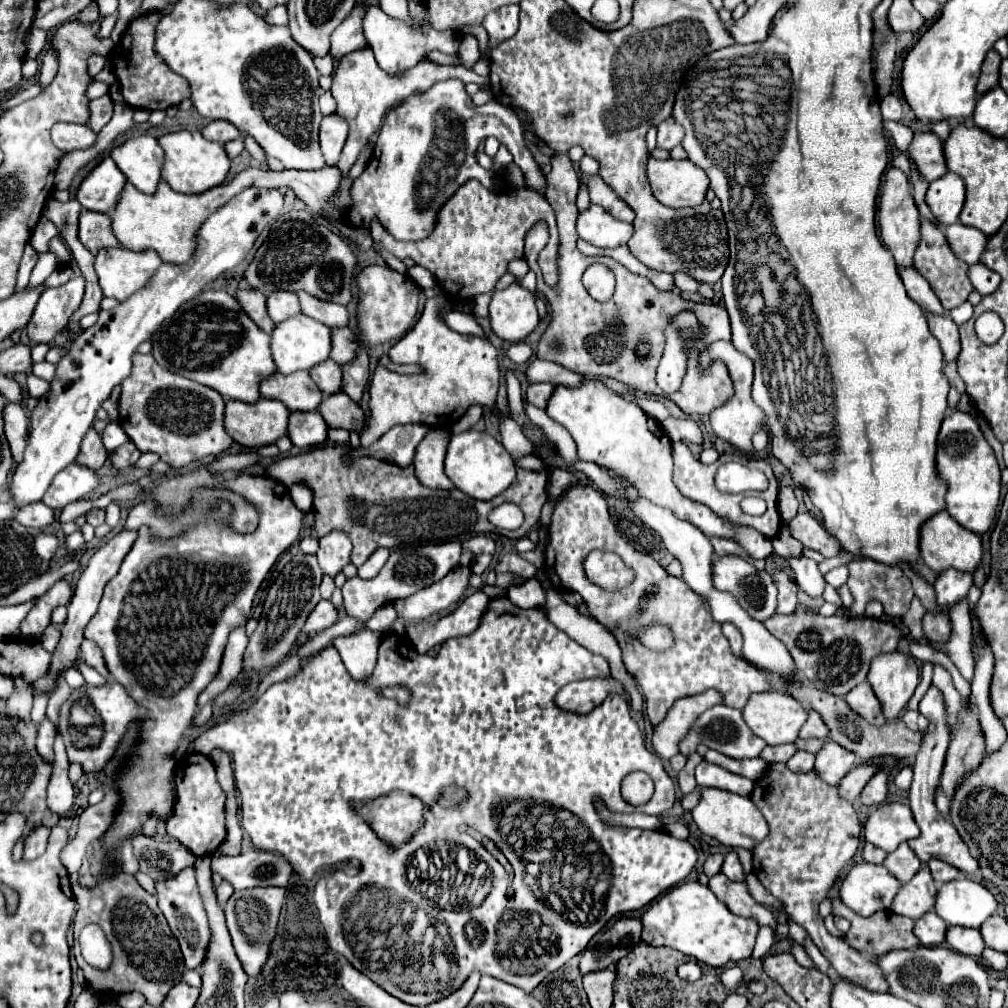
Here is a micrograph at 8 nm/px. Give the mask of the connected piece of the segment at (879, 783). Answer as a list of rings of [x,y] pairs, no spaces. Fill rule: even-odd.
[[[876,772],[868,780],[866,788],[860,794],[862,804],[866,804],[866,806],[878,806],[878,804],[882,804],[886,800],[886,792],[888,792],[888,788],[886,788],[884,782],[888,782],[888,776],[884,778],[884,772]]]

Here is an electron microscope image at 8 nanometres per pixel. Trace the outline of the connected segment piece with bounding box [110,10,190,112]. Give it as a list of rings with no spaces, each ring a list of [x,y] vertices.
[[[160,10],[140,14],[136,20],[129,23],[128,30],[118,42],[118,50],[114,50],[110,56],[114,74],[118,78],[118,84],[122,86],[124,102],[136,110],[168,110],[172,106],[178,106],[182,100],[190,98],[190,84],[186,84],[182,76],[170,72],[170,68],[166,68],[166,62],[154,52],[156,26],[162,18],[164,12]]]

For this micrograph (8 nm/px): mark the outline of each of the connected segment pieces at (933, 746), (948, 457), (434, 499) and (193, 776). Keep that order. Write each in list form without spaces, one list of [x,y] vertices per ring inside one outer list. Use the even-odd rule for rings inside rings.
[[[936,686],[928,688],[924,698],[920,700],[918,710],[920,710],[920,714],[930,718],[930,726],[928,726],[928,732],[926,732],[926,736],[922,740],[922,748],[920,748],[920,752],[916,756],[916,762],[914,762],[914,782],[910,786],[910,808],[912,808],[912,814],[914,814],[914,820],[916,820],[918,828],[920,828],[920,836],[910,840],[908,846],[916,852],[916,856],[920,858],[922,864],[926,864],[930,858],[940,858],[940,860],[952,864],[954,868],[958,868],[962,874],[978,876],[978,872],[980,872],[978,860],[970,856],[968,846],[960,838],[958,830],[950,822],[944,820],[944,816],[936,810],[936,804],[934,804],[938,780],[940,780],[942,766],[944,766],[944,756],[946,756],[946,750],[948,750],[948,742],[950,742],[950,732],[946,728],[944,702],[942,702],[942,694],[940,694],[940,690]]]
[[[948,412],[942,420],[942,428],[936,444],[936,468],[938,476],[946,484],[946,510],[966,530],[976,534],[986,532],[996,518],[1000,500],[1000,468],[994,458],[994,450],[984,440],[978,424],[968,412]]]
[[[330,444],[330,446],[318,446],[312,448],[304,454],[298,456],[284,456],[278,458],[266,468],[266,476],[278,480],[286,488],[294,484],[304,484],[306,488],[312,490],[314,494],[314,524],[312,530],[318,534],[318,538],[342,530],[348,534],[352,540],[352,564],[358,568],[362,566],[378,548],[388,548],[388,550],[402,550],[408,548],[416,542],[418,536],[418,546],[422,544],[442,544],[448,540],[448,498],[450,498],[450,540],[464,540],[466,536],[472,536],[474,530],[476,534],[484,532],[494,532],[494,534],[506,534],[508,538],[522,538],[528,536],[528,532],[538,524],[540,518],[540,508],[548,498],[546,484],[548,484],[548,474],[542,472],[540,468],[546,468],[542,460],[538,460],[538,468],[528,468],[522,460],[518,464],[518,474],[514,484],[506,488],[500,496],[494,500],[474,500],[466,496],[460,490],[430,490],[418,484],[414,476],[412,466],[398,466],[392,462],[384,462],[372,456],[360,456],[360,458],[350,458],[350,462],[344,462],[344,456],[348,456],[354,448],[350,444]],[[502,502],[514,502],[520,506],[524,512],[524,524],[518,530],[498,530],[494,528],[488,520],[486,514],[496,508]]]
[[[190,752],[178,760],[174,774],[178,800],[174,806],[174,816],[166,822],[166,832],[170,838],[190,848],[194,856],[212,856],[226,838],[226,792],[216,780],[214,764],[208,756]]]

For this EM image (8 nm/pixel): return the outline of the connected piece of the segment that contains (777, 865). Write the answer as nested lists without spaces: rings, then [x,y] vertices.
[[[778,762],[770,764],[764,776],[754,780],[750,800],[764,812],[770,828],[766,840],[752,848],[754,874],[762,886],[774,898],[782,900],[788,918],[808,932],[840,976],[848,976],[870,990],[886,992],[888,984],[878,964],[858,954],[842,938],[830,934],[818,914],[818,904],[826,898],[840,870],[856,854],[860,844],[860,824],[852,804],[838,798],[836,786],[824,784],[814,772],[796,774]]]

